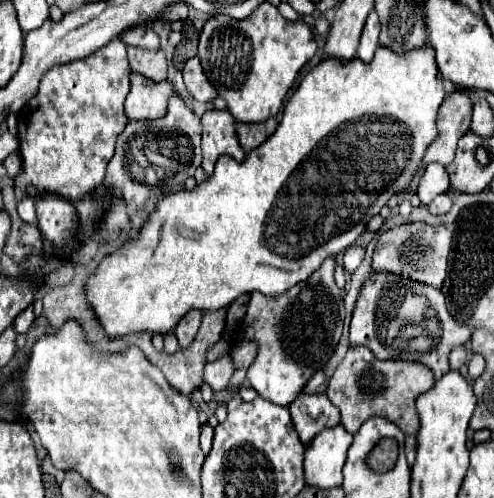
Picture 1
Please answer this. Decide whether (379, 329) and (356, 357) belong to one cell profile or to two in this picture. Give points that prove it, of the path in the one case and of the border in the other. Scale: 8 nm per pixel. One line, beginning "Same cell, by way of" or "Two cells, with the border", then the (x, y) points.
Two cells, with the border (350, 347), (365, 346), (365, 348), (370, 348), (371, 352), (381, 360), (393, 359), (421, 363), (432, 371), (435, 380)

